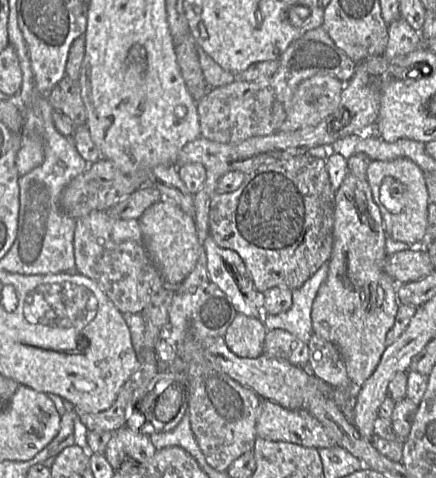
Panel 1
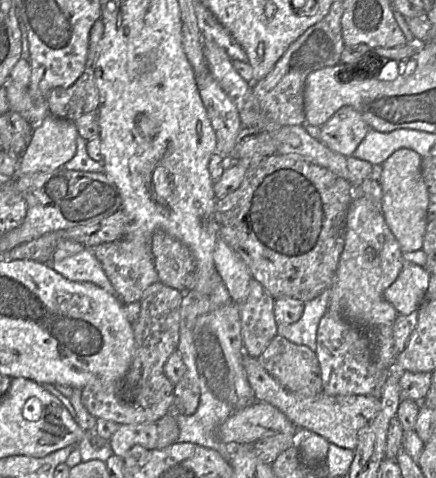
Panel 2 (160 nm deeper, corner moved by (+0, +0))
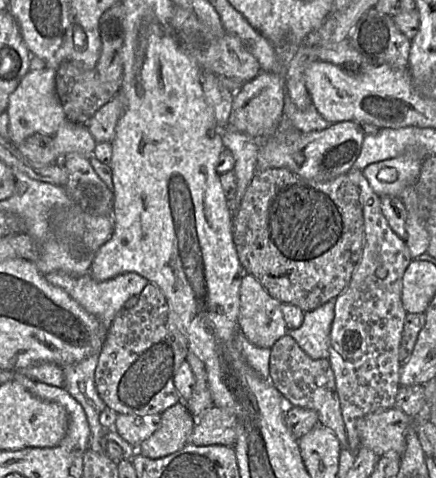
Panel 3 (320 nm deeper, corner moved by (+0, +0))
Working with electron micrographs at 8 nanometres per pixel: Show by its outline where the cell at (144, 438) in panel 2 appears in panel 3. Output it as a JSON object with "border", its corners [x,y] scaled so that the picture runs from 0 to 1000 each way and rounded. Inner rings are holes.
{"border":[[[271,866],[261,889],[268,906],[305,935],[339,918],[367,891],[369,866],[333,870]]]}

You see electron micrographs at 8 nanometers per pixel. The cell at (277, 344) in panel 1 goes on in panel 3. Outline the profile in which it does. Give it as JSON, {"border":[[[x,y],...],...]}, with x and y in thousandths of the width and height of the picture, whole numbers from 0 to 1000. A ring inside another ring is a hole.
{"border":[[[658,692],[622,728],[617,795],[647,826],[661,851],[679,849],[722,860],[729,868],[729,887],[764,900],[782,935],[800,937],[768,787],[752,751],[711,749]]]}

